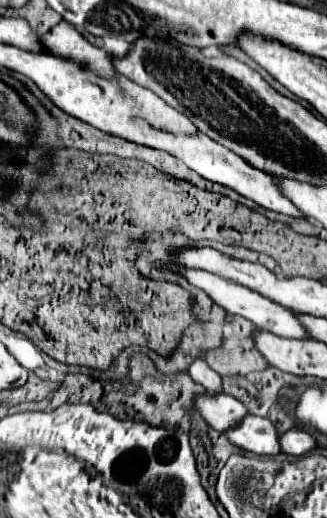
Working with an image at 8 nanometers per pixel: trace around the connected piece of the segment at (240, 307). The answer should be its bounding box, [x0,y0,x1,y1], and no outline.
[183,269,311,339]

